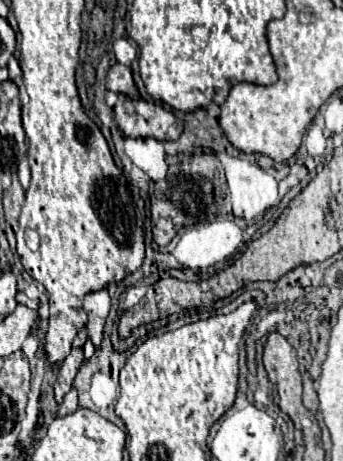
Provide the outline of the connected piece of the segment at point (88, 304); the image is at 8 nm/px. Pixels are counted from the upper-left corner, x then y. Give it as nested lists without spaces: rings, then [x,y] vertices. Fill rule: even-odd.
[[[102,288],[102,290],[96,290],[96,292],[86,294],[84,312],[88,314],[88,324],[86,324],[88,336],[94,342],[94,346],[100,348],[104,322],[106,322],[108,312],[110,312],[110,294],[108,294],[108,290]]]

